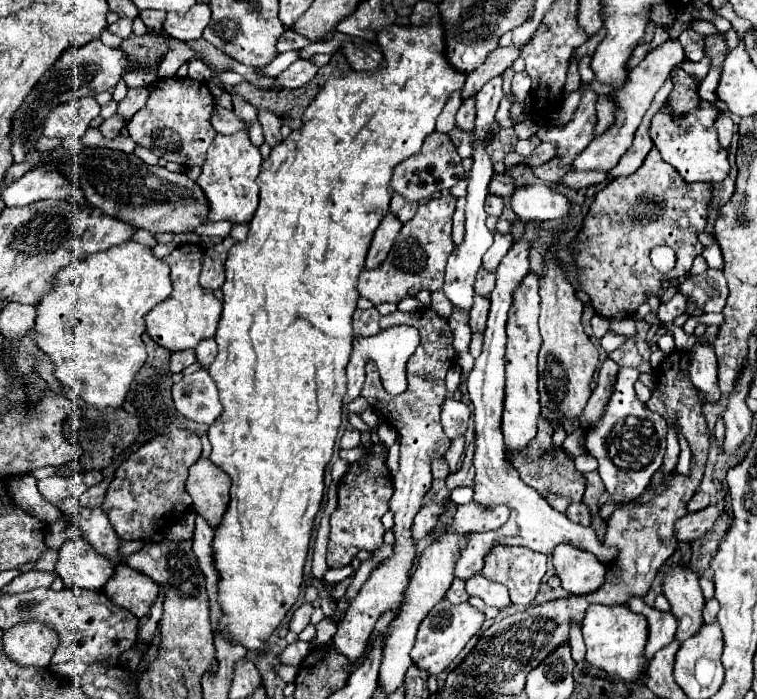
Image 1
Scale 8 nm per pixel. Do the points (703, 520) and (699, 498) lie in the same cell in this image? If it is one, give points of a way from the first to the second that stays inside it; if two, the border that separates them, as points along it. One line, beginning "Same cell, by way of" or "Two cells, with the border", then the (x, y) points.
Two cells, with the border (689, 512), (701, 511), (702, 509), (705, 509), (706, 507), (708, 507), (708, 505), (711, 504)

